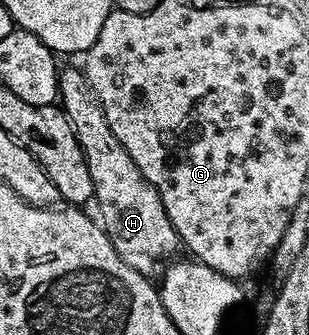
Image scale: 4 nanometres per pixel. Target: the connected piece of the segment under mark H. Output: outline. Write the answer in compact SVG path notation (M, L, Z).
M68 68L59 73L58 100L90 166L90 178L94 182L92 194L95 203L100 203L99 223L114 250L118 250L129 266L145 274L151 273L152 256L172 256L176 248L181 247L180 237L164 209L158 190L144 177L142 170L138 170L134 158L126 154L126 146L114 138L114 130L110 130L110 122L106 122L106 114L97 104L87 75L81 69L79 72L76 68Z

